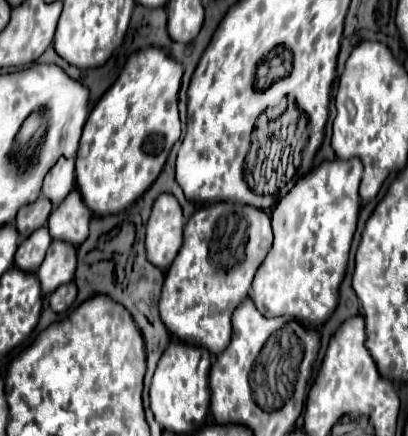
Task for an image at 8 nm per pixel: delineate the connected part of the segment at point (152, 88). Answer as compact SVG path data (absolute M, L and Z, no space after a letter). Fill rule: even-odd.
M144 48L128 58L118 80L90 112L76 154L76 188L96 216L126 210L162 172L182 132L178 114L182 74L182 64L168 52Z

